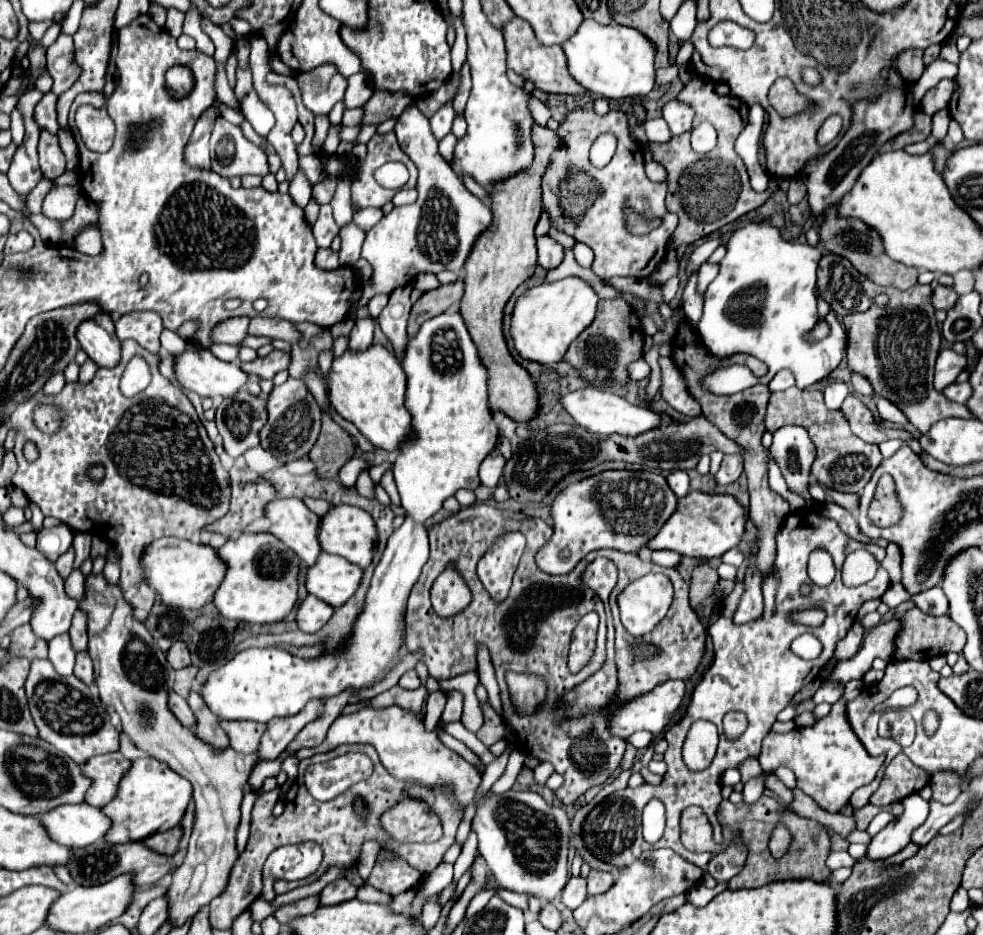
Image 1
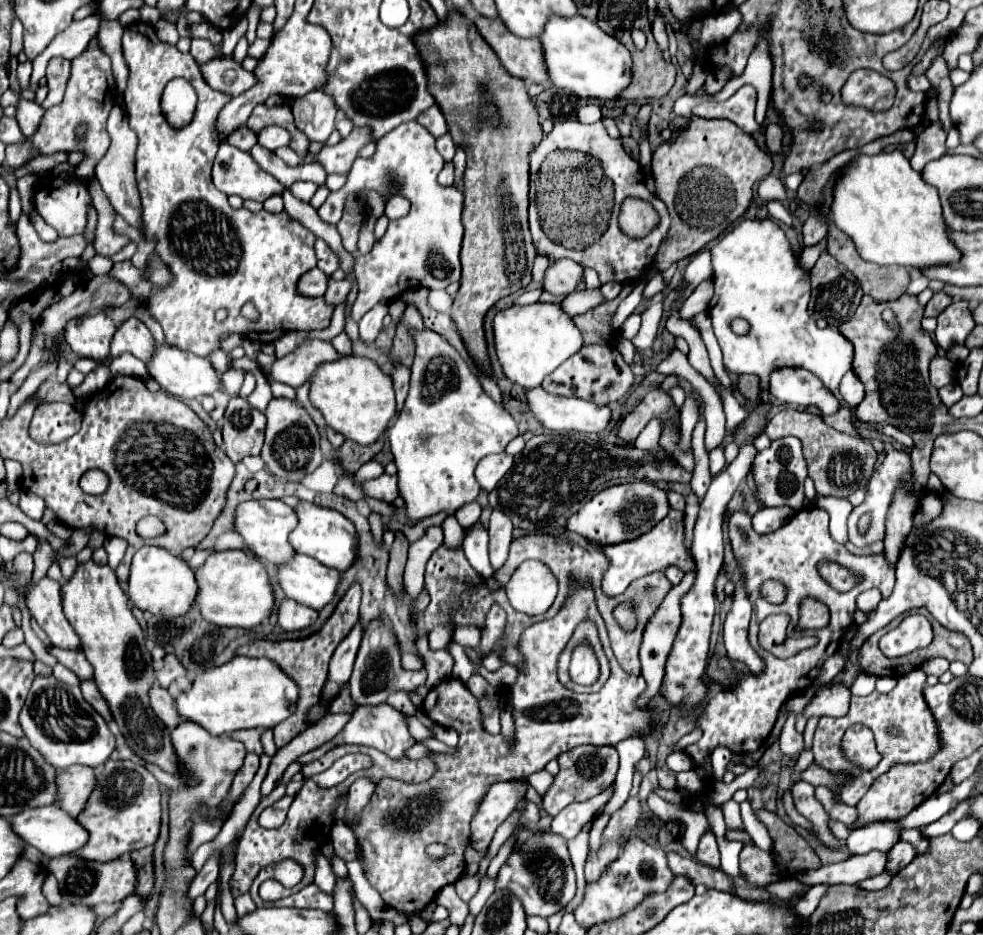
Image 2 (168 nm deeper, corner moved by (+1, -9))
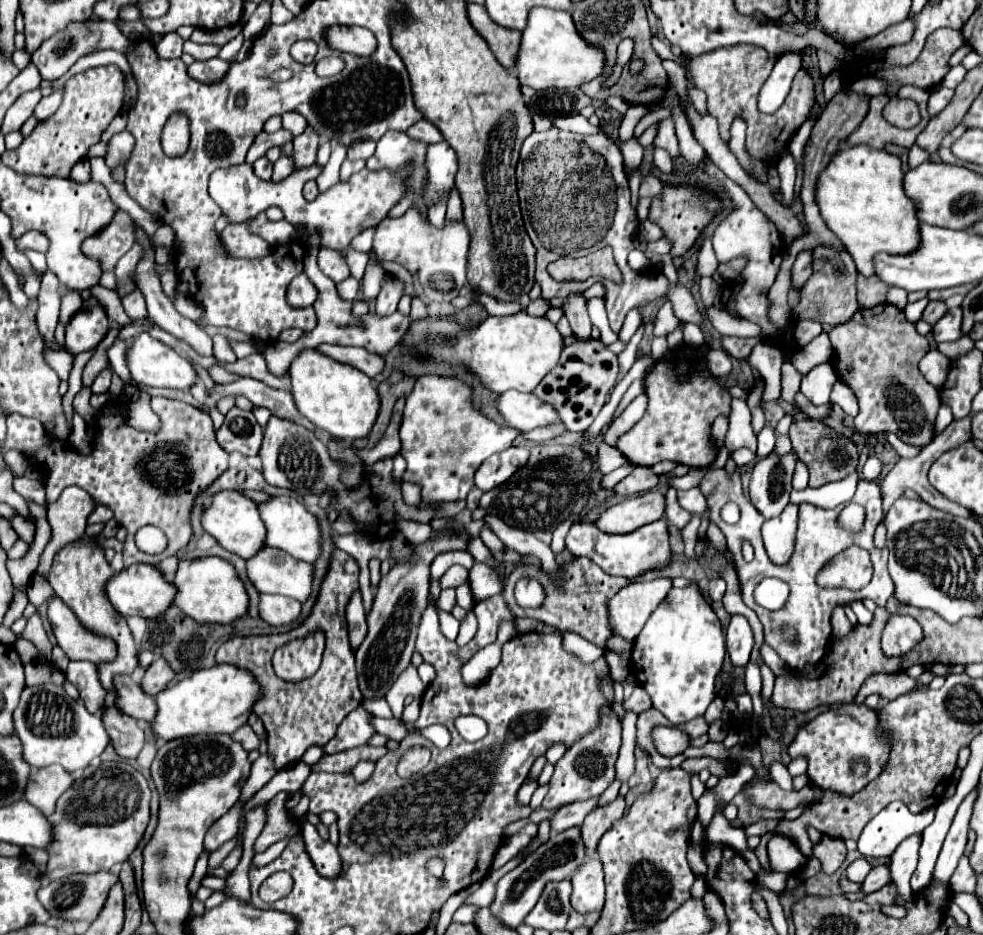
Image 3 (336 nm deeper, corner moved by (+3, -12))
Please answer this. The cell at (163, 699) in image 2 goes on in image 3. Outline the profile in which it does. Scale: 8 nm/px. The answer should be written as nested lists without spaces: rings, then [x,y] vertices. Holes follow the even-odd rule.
[[[116,675],[114,677],[116,699],[114,705],[128,717],[152,721],[154,719],[154,697],[146,695],[138,683],[132,681],[130,675]]]

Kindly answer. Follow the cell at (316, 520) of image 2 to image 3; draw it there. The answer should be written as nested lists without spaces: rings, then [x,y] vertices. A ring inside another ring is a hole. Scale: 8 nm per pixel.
[[[280,495],[280,497],[270,497],[266,503],[258,503],[258,511],[260,511],[260,517],[266,527],[266,545],[284,549],[292,557],[308,561],[308,563],[316,561],[316,557],[320,555],[318,521],[310,511],[306,511],[306,507],[302,503],[298,503],[292,497]]]

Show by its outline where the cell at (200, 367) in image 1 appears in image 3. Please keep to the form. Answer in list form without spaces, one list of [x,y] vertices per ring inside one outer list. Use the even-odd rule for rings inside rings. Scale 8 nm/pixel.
[[[142,333],[132,339],[132,343],[128,345],[128,351],[126,351],[126,365],[128,365],[134,381],[138,381],[142,385],[150,385],[150,387],[172,387],[172,389],[186,391],[194,385],[194,377],[196,377],[194,367],[186,357],[182,357],[168,345],[152,339],[148,333]]]

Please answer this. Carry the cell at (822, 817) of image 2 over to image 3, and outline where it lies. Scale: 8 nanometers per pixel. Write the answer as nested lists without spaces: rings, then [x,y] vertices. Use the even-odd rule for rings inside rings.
[[[772,761],[770,763],[770,773],[772,773],[772,779],[786,791],[792,791],[792,775],[788,773],[788,769],[780,763],[780,761]]]

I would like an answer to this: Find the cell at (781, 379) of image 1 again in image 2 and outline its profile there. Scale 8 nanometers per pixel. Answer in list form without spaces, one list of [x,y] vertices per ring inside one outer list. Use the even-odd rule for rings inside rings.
[[[796,368],[776,370],[770,378],[770,392],[784,404],[800,406],[818,406],[824,416],[834,414],[841,407],[839,400],[824,386],[814,374]]]

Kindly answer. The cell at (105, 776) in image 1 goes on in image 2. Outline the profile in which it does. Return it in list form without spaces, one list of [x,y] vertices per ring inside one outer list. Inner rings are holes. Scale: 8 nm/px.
[[[70,766],[60,770],[60,802],[58,806],[76,816],[88,806],[90,794],[96,790],[98,780],[94,768]]]

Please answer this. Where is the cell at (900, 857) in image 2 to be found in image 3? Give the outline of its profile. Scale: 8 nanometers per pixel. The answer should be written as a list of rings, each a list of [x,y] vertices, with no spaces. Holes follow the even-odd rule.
[[[878,865],[878,867],[870,869],[870,873],[868,873],[868,877],[862,881],[860,889],[862,889],[862,893],[874,893],[874,891],[878,891],[880,887],[884,887],[888,881],[890,881],[888,867],[886,867],[886,865]]]

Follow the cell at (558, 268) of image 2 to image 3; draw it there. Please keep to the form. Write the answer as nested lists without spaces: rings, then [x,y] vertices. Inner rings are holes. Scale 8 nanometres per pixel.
[[[574,293],[566,299],[564,313],[570,321],[572,333],[576,337],[576,342],[564,347],[558,365],[538,383],[538,387],[532,391],[540,401],[552,405],[568,431],[584,431],[592,425],[596,415],[606,403],[608,393],[614,389],[618,381],[618,359],[608,351],[604,343],[592,341],[592,323],[586,313],[586,301],[582,299],[580,293]]]

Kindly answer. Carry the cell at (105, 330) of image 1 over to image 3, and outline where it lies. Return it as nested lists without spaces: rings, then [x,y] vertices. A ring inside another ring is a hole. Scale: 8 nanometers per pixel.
[[[96,307],[80,309],[68,323],[66,323],[66,351],[78,355],[82,351],[96,349],[98,343],[106,337],[110,329],[106,311]]]

